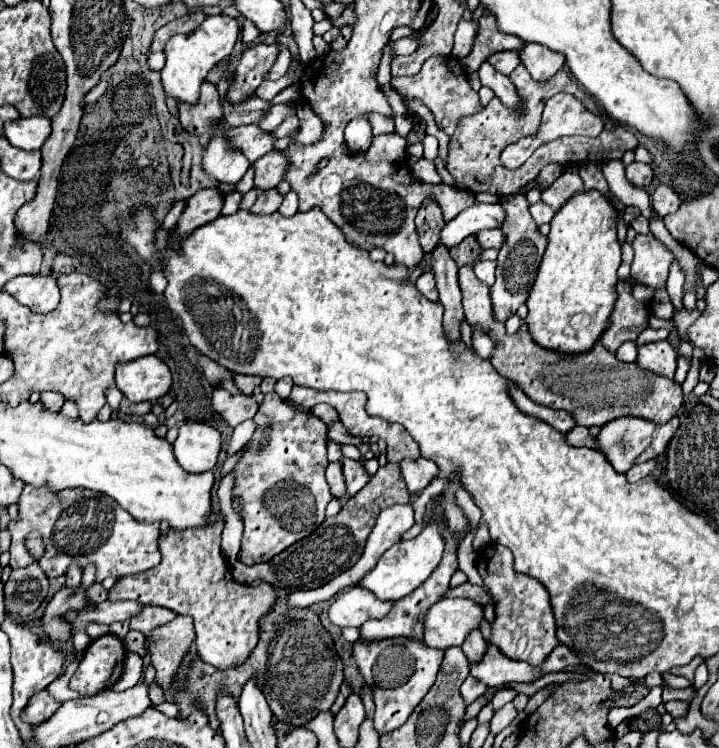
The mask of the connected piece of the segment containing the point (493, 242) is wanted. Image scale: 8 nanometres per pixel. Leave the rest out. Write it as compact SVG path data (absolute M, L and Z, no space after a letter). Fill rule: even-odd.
M479 231L477 241L481 243L483 249L487 249L487 247L499 249L505 243L505 235L503 235L503 231Z

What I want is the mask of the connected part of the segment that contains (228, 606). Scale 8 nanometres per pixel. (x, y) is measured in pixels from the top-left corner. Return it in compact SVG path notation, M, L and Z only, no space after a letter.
M219 513L211 515L207 527L191 527L183 531L169 527L159 539L161 563L151 571L123 577L109 591L109 599L131 599L141 605L159 605L179 615L193 617L199 657L213 667L227 669L245 663L247 655L255 649L259 639L259 619L273 607L277 593L269 583L259 583L249 589L247 585L233 581L219 547L221 531L223 519Z

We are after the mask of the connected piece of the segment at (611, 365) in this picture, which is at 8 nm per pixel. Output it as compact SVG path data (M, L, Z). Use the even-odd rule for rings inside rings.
M473 267L459 269L459 285L469 325L483 327L483 331L495 343L495 351L489 355L491 365L497 369L499 375L513 381L535 403L551 409L565 409L573 415L577 425L585 427L603 427L605 423L627 415L649 419L653 423L667 423L681 409L681 385L677 385L669 377L641 369L637 363L619 361L613 353L605 351L601 343L597 343L589 353L567 357L555 351L541 349L529 333L507 335L505 323L493 317L489 287L475 277Z

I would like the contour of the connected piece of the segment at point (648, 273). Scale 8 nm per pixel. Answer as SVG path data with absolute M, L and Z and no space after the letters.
M647 233L635 237L633 249L635 257L631 263L631 277L653 289L665 287L669 267L675 259L675 255L667 249L667 245L655 239L653 233Z

